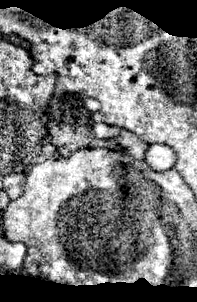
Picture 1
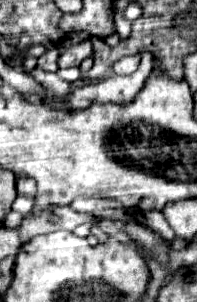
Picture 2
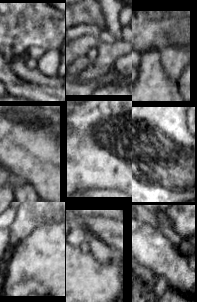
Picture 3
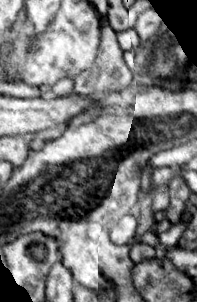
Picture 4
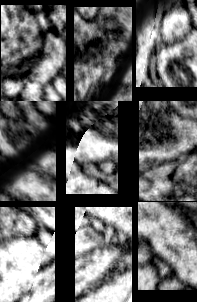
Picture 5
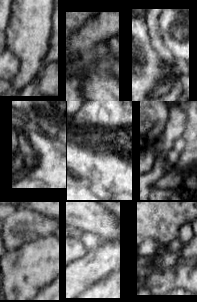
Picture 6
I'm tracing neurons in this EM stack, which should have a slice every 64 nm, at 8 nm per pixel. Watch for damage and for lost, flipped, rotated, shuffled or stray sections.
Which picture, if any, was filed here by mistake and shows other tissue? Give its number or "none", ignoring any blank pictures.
1

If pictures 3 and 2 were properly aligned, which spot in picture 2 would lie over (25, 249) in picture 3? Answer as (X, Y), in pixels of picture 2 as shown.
(28, 257)

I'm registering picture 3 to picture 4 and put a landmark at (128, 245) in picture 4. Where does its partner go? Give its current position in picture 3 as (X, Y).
(132, 63)

